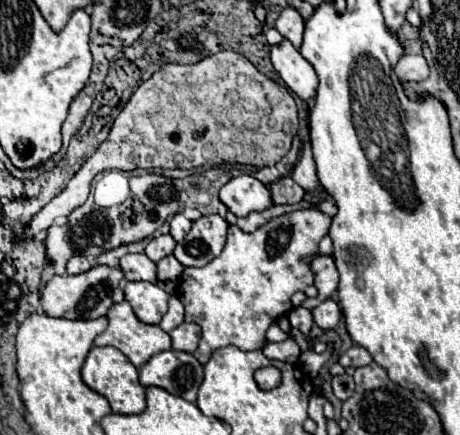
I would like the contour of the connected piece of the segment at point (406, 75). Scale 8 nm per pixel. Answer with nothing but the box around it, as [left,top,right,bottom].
[394,54,430,82]

